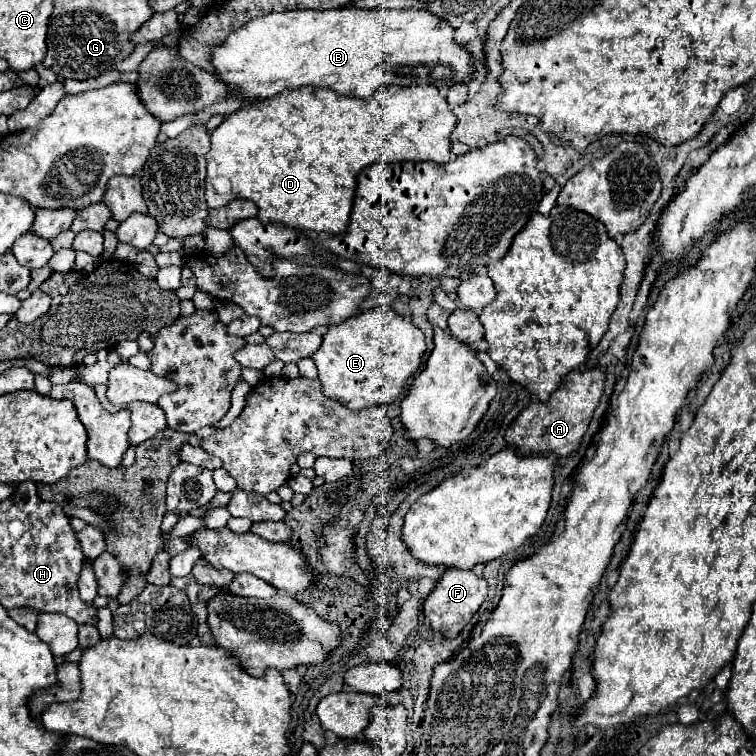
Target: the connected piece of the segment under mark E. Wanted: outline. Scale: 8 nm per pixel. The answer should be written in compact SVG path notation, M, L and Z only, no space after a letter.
M376 307L340 325L330 325L312 359L320 373L322 393L352 411L360 411L394 403L404 391L408 377L418 371L424 351L424 333L414 323L390 307Z

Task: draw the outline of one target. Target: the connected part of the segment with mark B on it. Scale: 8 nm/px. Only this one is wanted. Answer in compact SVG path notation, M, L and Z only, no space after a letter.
M340 7L326 11L284 11L252 19L248 25L234 31L222 45L212 49L212 65L230 91L240 91L248 99L268 99L284 89L302 85L328 87L340 95L370 97L378 89L398 85L434 85L448 89L454 85L468 85L474 79L472 55L456 43L454 29L436 19L428 9L356 9Z

